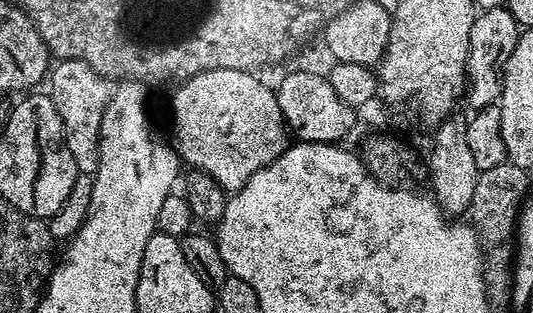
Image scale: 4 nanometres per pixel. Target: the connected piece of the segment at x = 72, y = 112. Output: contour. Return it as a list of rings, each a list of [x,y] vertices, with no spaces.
[[[61,59],[49,71],[48,93],[56,104],[56,112],[60,112],[62,127],[66,133],[66,143],[72,152],[72,160],[76,160],[79,174],[94,175],[98,171],[100,160],[100,124],[104,116],[104,108],[108,108],[112,93],[111,83],[96,68],[84,64],[84,60]]]

